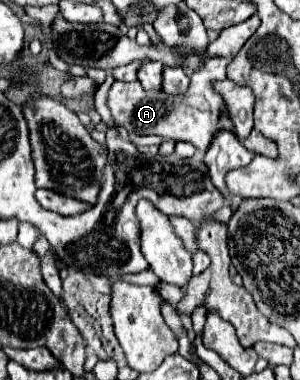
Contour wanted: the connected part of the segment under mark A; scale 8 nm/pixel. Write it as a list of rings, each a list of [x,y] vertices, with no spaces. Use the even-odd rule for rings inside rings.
[[[207,59],[199,71],[193,71],[189,91],[181,97],[171,97],[161,91],[145,91],[139,81],[115,81],[107,93],[107,107],[111,109],[113,121],[119,129],[135,135],[159,135],[171,141],[187,141],[197,149],[205,151],[219,129],[233,129],[227,119],[223,99],[211,89],[211,81],[225,79],[227,59]]]

